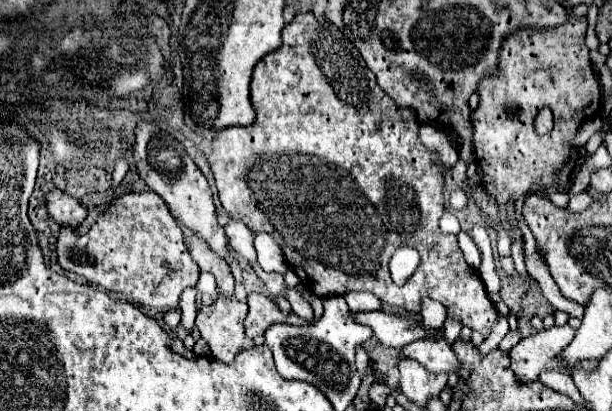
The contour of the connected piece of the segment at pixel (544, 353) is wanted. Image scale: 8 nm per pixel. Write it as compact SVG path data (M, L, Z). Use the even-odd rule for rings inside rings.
M553 326L549 330L535 332L523 338L517 346L509 350L511 356L511 370L521 382L535 382L541 372L557 370L571 374L573 368L559 366L559 354L571 342L575 330L565 326Z

